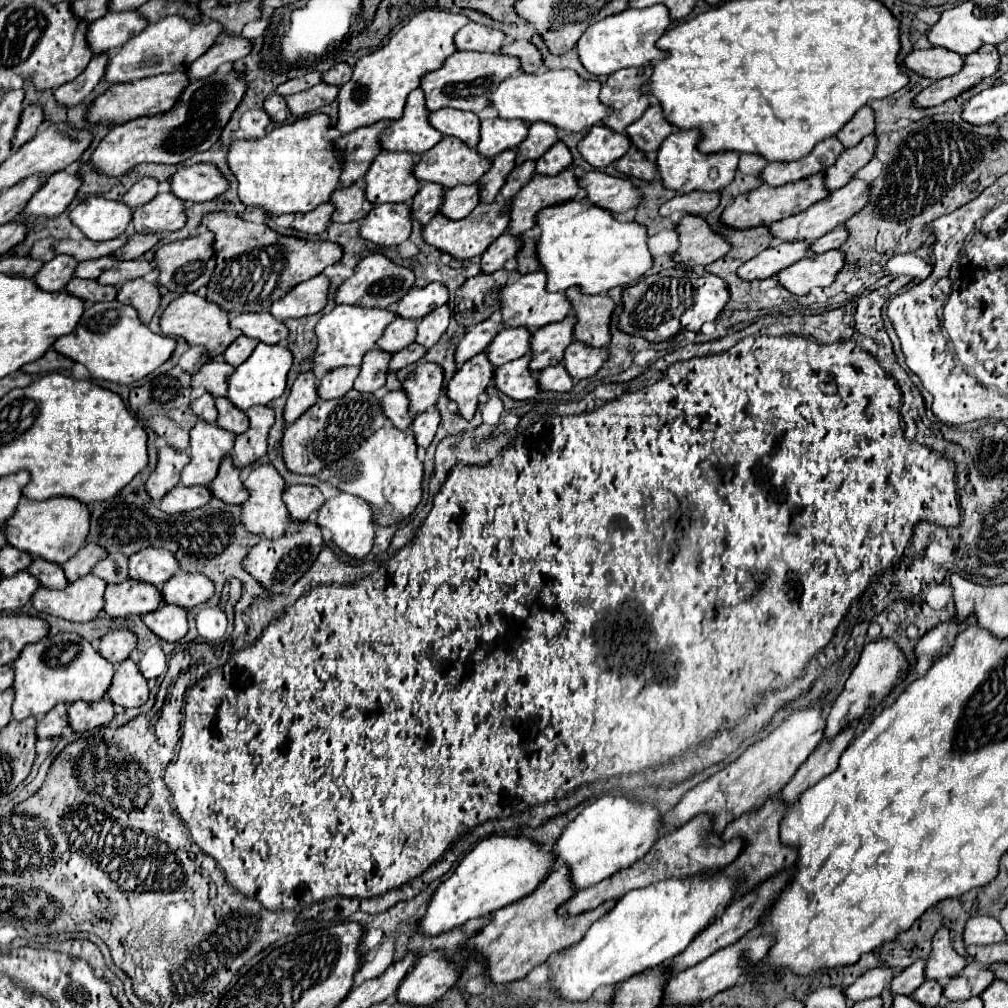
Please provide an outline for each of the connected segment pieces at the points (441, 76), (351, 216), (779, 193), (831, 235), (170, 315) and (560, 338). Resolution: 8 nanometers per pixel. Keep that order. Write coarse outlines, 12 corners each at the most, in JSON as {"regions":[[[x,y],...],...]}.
{"regions":[[[455,52],[421,80],[425,108],[479,112],[519,60]],[[359,182],[333,192],[331,222],[361,220],[373,208]],[[823,174],[739,194],[725,228],[767,226],[827,198]],[[837,226],[817,238],[809,254],[823,254],[847,240],[847,230]],[[183,294],[159,328],[221,358],[241,336],[229,316],[199,294]],[[573,316],[531,334],[529,370],[563,360],[573,342]]]}

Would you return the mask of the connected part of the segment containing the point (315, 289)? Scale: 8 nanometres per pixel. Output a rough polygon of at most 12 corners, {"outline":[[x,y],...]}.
{"outline":[[323,274],[273,302],[277,320],[317,314],[327,302]]}

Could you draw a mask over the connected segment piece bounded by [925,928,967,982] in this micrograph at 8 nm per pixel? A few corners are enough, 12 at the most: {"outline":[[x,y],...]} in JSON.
{"outline":[[939,928],[931,942],[925,978],[941,982],[961,974],[965,958]]}

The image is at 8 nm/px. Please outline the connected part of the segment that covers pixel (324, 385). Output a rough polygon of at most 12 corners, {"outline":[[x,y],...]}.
{"outline":[[337,368],[327,372],[319,386],[321,400],[345,396],[359,368]]}

